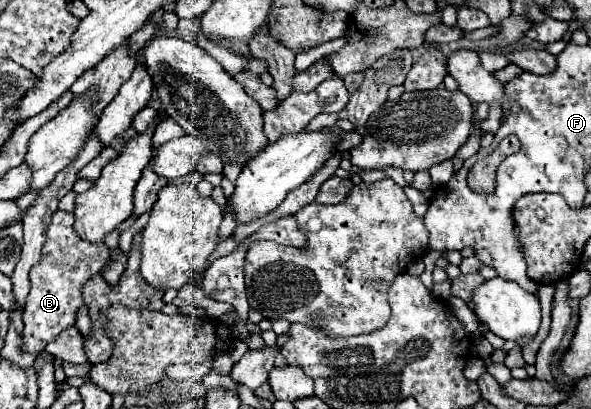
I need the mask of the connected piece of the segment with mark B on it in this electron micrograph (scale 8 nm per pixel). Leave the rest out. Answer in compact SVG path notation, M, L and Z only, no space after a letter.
M56 211L48 227L46 243L42 247L40 261L30 271L30 293L24 307L24 351L40 353L54 341L60 331L76 323L76 315L84 305L82 287L92 279L109 258L110 249L106 245L86 243L74 231L74 213Z

